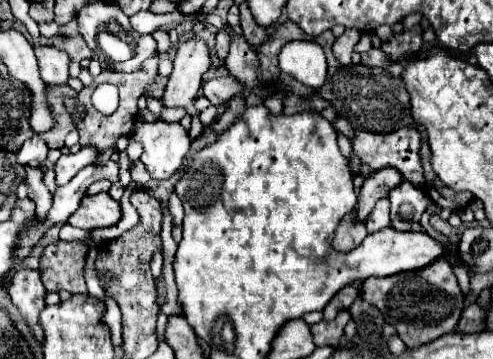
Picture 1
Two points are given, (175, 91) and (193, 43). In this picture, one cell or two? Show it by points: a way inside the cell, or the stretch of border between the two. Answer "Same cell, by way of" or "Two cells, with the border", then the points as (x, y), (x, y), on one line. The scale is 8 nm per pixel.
Same cell, by way of (184, 60)

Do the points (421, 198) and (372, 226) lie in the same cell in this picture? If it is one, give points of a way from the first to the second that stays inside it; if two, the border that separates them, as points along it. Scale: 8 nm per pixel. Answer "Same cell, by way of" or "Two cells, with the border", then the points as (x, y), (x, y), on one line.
Two cells, with the border (388, 197), (389, 201), (391, 202), (391, 226)

